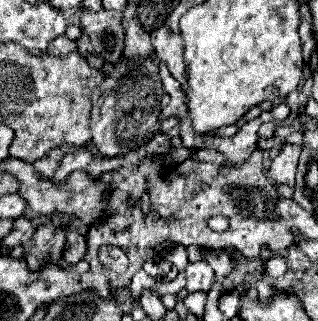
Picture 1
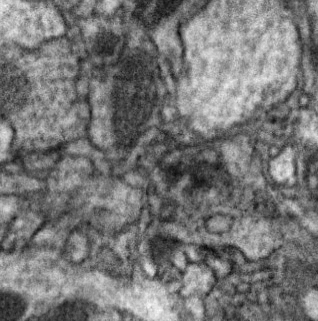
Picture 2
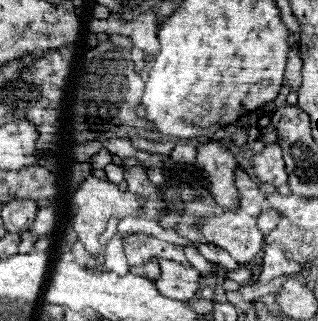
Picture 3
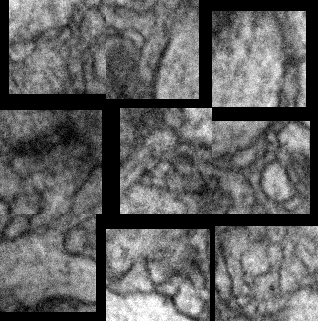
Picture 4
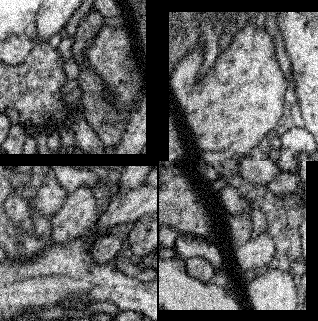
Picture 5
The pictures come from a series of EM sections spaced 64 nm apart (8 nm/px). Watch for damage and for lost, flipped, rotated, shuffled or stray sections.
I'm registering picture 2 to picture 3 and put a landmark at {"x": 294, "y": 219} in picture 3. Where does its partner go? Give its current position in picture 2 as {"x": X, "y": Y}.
{"x": 305, "y": 220}

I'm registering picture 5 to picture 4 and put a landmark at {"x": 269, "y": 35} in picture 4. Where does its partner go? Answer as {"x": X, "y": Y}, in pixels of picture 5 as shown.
{"x": 269, "y": 45}

